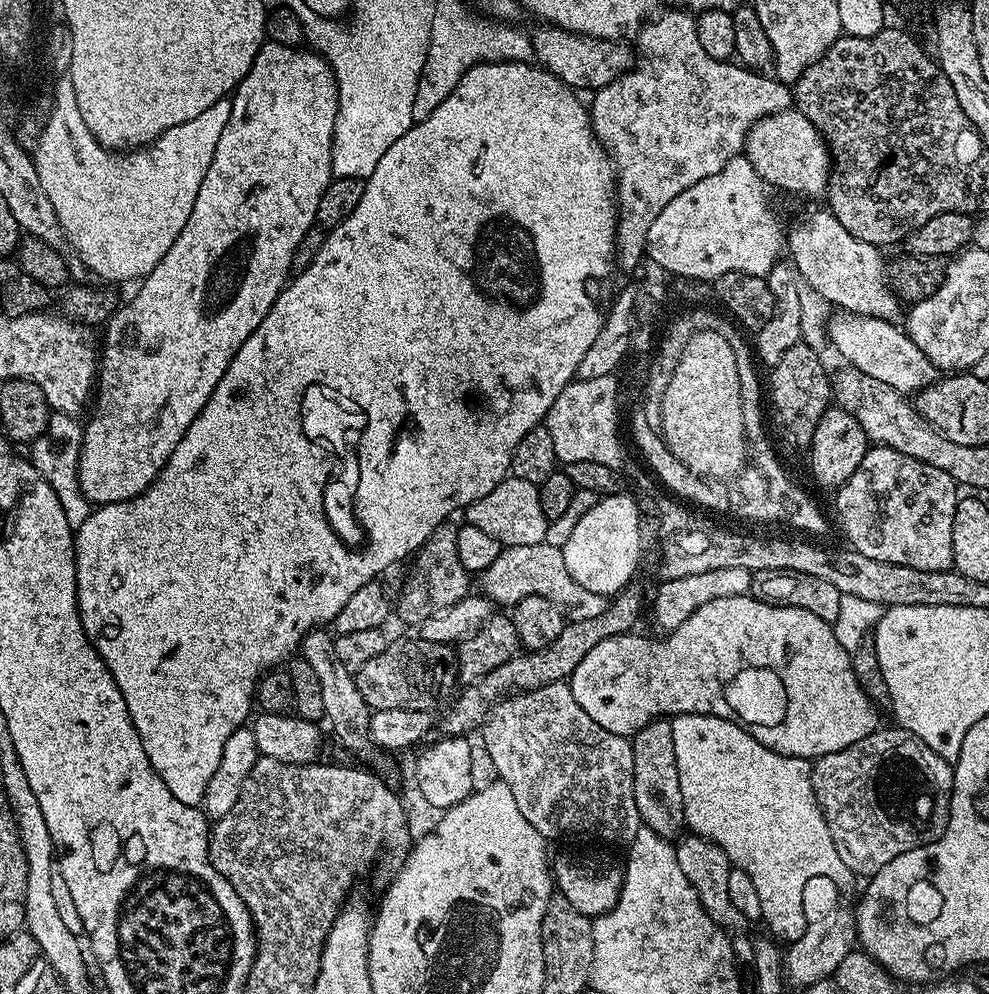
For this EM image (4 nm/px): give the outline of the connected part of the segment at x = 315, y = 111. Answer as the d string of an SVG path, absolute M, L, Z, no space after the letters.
M271 42L264 43L258 50L246 78L242 78L242 82L230 97L232 105L230 122L226 122L226 130L222 130L222 138L218 138L218 146L214 146L214 158L210 158L210 170L206 170L206 178L202 178L202 186L198 186L198 198L194 198L194 210L190 210L190 218L186 218L186 226L182 226L182 234L174 238L174 246L166 250L162 262L158 262L158 266L154 266L154 270L150 270L150 274L139 281L140 289L137 290L136 297L121 308L119 305L106 321L106 327L103 329L104 336L102 332L102 351L98 356L98 379L94 385L96 409L93 410L84 432L82 431L78 473L84 495L97 505L133 500L158 478L174 446L182 442L190 422L194 422L202 406L206 406L210 394L214 394L214 386L218 386L222 374L226 374L242 342L246 342L246 338L254 334L262 318L266 318L270 306L274 306L278 294L284 289L292 272L292 259L294 250L298 250L298 242L302 242L306 230L310 230L316 224L318 198L322 198L326 186L334 178L332 175L332 135L338 114L338 86L332 68L324 61L324 57L315 50L304 51L303 47L291 48Z

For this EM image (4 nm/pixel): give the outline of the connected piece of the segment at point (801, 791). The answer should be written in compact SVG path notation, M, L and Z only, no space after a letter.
M686 714L675 717L671 723L682 802L685 806L684 823L691 835L714 842L726 854L733 868L741 868L750 874L754 886L758 886L763 923L768 923L769 930L778 939L791 942L802 938L810 919L809 913L804 913L804 891L808 883L821 876L836 888L848 888L854 881L853 872L846 866L846 862L842 862L838 846L834 846L834 838L816 800L812 785L812 764L802 758L783 756L762 746L762 742L729 720Z

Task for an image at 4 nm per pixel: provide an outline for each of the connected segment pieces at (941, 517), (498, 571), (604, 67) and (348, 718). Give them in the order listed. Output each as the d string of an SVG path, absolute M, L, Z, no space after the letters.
M869 447L868 453L858 462L858 470L835 493L836 512L844 527L844 536L857 552L878 562L894 562L898 566L914 566L914 570L942 570L952 568L954 558L954 510L958 499L958 485L938 466L918 462L893 448Z
M546 543L534 546L501 547L498 558L484 572L479 573L479 591L492 601L493 605L511 606L522 598L541 596L558 606L569 621L585 619L584 599L586 593L566 570L566 558L561 549Z
M540 22L537 25L537 28L530 32L535 59L573 90L581 90L580 88L595 90L606 86L618 79L623 72L627 72L634 63L633 49L629 45L628 49L624 42L580 36L577 32L547 22Z
M324 626L312 629L312 631L305 634L298 652L303 660L310 662L310 666L314 669L314 674L318 674L318 682L322 685L324 714L327 723L332 723L332 728L336 731L337 738L350 751L357 752L360 756L366 755L370 750L373 751L374 745L368 735L372 712L358 690L353 669L351 667L348 669L344 665L345 657L336 651L336 640L333 633Z

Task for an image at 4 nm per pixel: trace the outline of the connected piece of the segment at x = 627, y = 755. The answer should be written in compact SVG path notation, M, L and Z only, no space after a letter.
M567 683L547 684L501 699L483 725L484 748L499 779L514 794L522 818L545 838L551 836L597 836L608 844L627 846L638 834L641 821L634 802L634 754L629 737L602 730L578 706Z

